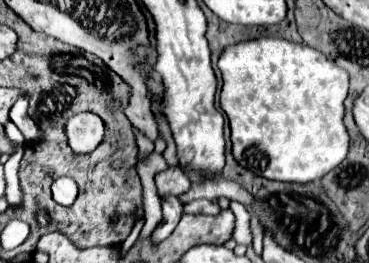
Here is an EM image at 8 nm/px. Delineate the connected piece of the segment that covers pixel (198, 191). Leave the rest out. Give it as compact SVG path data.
M214 181L214 183L202 183L202 185L192 185L192 189L182 197L184 201L192 201L192 199L200 199L200 197L206 197L206 199L216 199L216 197L228 197L232 201L240 201L244 205L252 203L252 195L248 195L238 183L234 181Z

